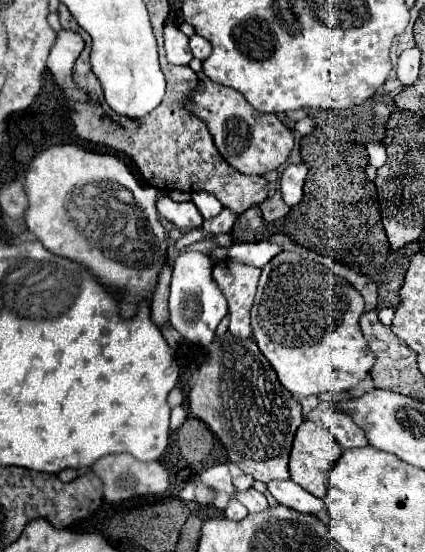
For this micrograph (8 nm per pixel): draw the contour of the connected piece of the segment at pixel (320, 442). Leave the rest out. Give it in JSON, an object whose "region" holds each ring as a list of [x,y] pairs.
{"region":[[[304,420],[300,424],[300,428],[296,430],[294,446],[292,446],[292,452],[290,452],[290,478],[296,484],[300,484],[304,490],[314,494],[316,498],[324,498],[330,472],[332,472],[336,460],[342,456],[342,452],[344,450],[336,444],[334,436],[322,426],[322,422]]]}

